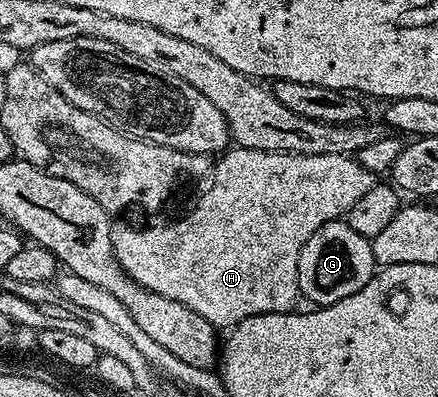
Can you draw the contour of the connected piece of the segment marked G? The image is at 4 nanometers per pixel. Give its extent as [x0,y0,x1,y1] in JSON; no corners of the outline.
[298,221,376,306]

